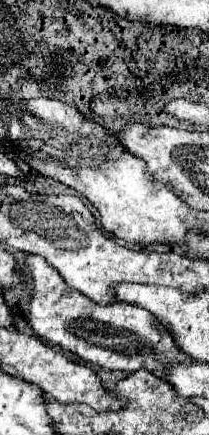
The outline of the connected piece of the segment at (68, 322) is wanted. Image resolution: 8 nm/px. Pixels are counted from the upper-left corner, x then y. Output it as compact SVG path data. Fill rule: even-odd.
M28 255L26 267L34 277L34 295L32 295L32 301L22 301L22 309L24 309L24 315L30 323L30 327L44 341L48 341L52 345L60 345L62 349L76 353L84 361L104 367L104 369L112 369L112 371L120 369L120 371L134 373L138 369L148 369L156 377L164 377L164 365L168 365L168 361L186 361L186 353L172 341L172 335L168 333L168 329L164 329L164 325L146 309L134 307L134 305L122 303L122 301L116 301L110 305L96 305L82 293L76 293L76 289L70 289L62 281L62 277L56 273L56 269L52 269L38 255Z

